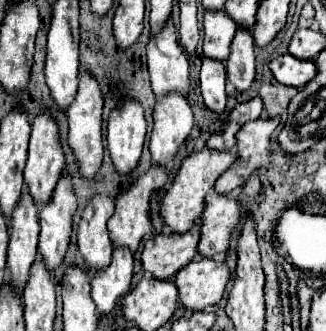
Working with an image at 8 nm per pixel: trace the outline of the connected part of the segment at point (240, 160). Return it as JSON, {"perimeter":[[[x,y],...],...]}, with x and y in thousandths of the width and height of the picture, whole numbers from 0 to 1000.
{"perimeter":[[[776,363],[727,399],[727,483],[666,538],[660,580],[696,586],[752,556],[776,514],[825,495],[825,411],[856,363]]]}

